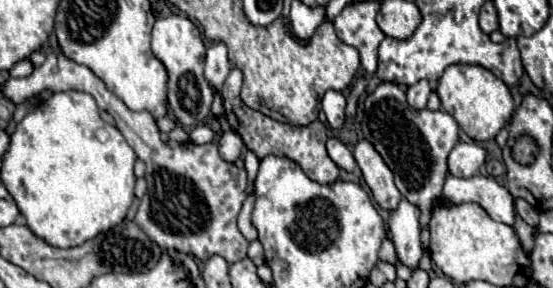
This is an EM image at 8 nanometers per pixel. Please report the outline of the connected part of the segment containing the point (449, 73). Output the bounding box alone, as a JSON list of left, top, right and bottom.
[437,64,515,142]

